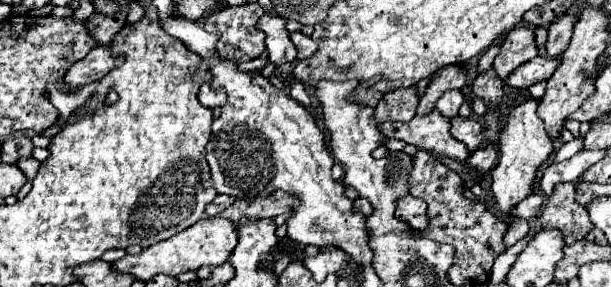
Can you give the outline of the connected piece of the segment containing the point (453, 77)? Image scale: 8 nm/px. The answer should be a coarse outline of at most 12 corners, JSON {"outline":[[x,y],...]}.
{"outline":[[464,65],[438,71],[420,99],[418,115],[428,115],[444,91],[462,89]]}

